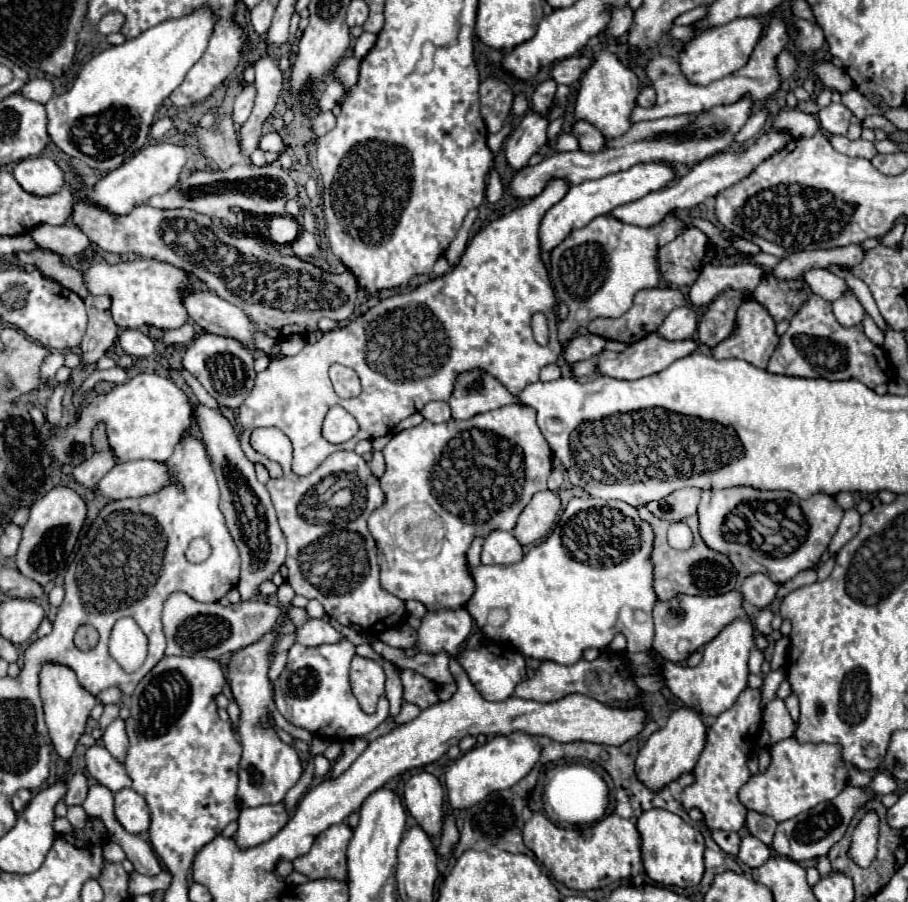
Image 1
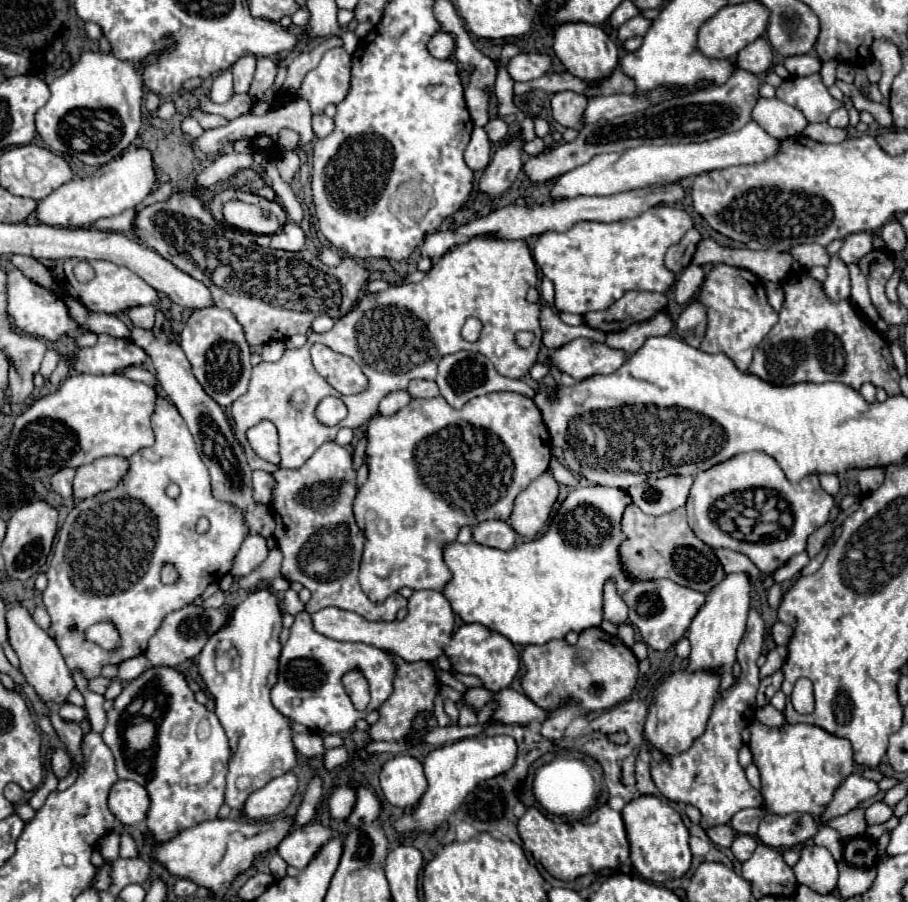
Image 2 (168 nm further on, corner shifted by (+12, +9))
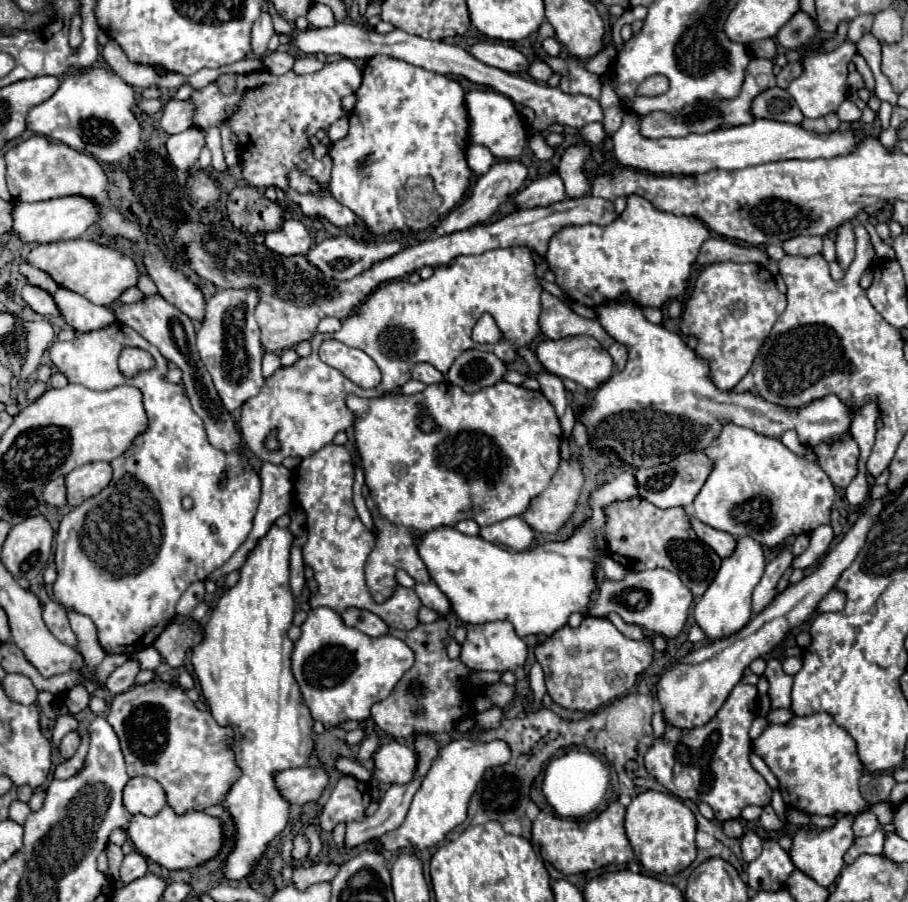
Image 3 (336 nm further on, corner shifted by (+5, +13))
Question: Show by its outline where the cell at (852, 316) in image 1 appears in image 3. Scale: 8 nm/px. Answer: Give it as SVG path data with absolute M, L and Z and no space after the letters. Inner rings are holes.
M841 224L841 228L837 230L837 262L843 270L849 268L849 264L853 262L855 256L855 236L853 236L853 224Z

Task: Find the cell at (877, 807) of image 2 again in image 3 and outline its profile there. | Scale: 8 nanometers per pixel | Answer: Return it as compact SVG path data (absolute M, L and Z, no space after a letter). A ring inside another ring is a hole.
M863 812L853 824L853 832L855 832L857 838L859 836L869 836L877 828L879 828L879 820L877 820L877 816L873 812Z

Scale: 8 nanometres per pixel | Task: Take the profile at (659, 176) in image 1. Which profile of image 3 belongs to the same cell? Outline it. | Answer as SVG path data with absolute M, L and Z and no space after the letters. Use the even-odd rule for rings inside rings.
M625 112L623 126L617 130L615 136L613 162L623 168L633 168L649 174L693 176L693 174L705 174L709 170L739 170L763 162L777 162L789 158L805 158L805 160L833 158L851 152L855 144L857 144L855 132L817 134L817 132L807 132L801 126L765 120L765 118L757 118L753 120L753 124L745 124L741 128L719 128L717 132L709 132L709 134L689 134L683 138L649 140L637 136L637 116L633 112Z

